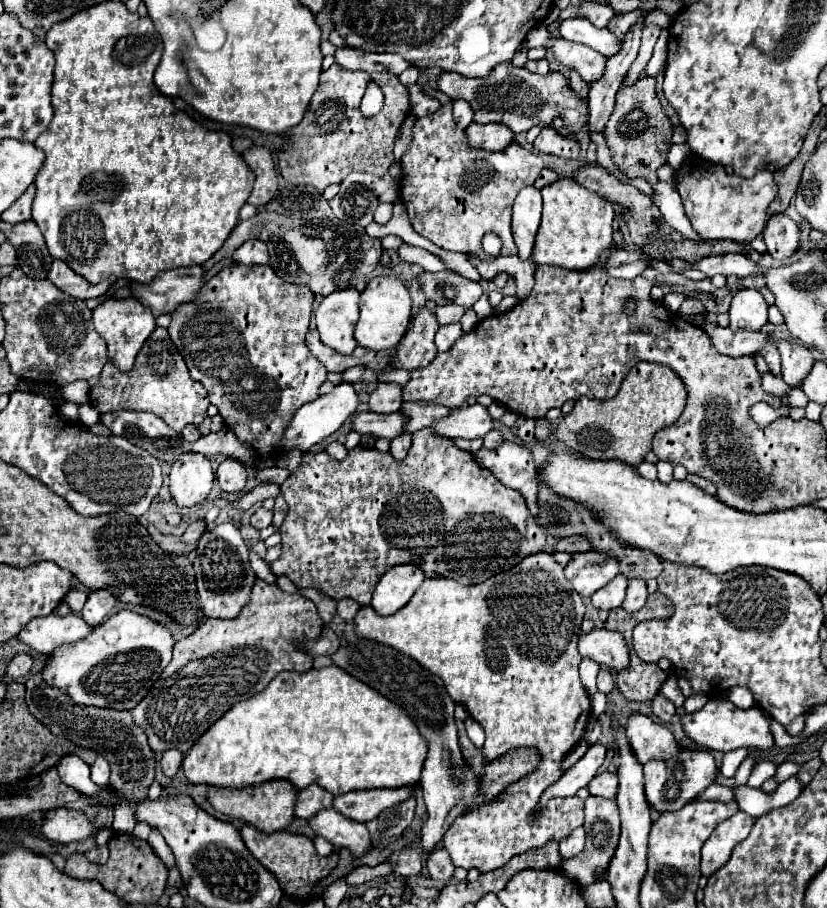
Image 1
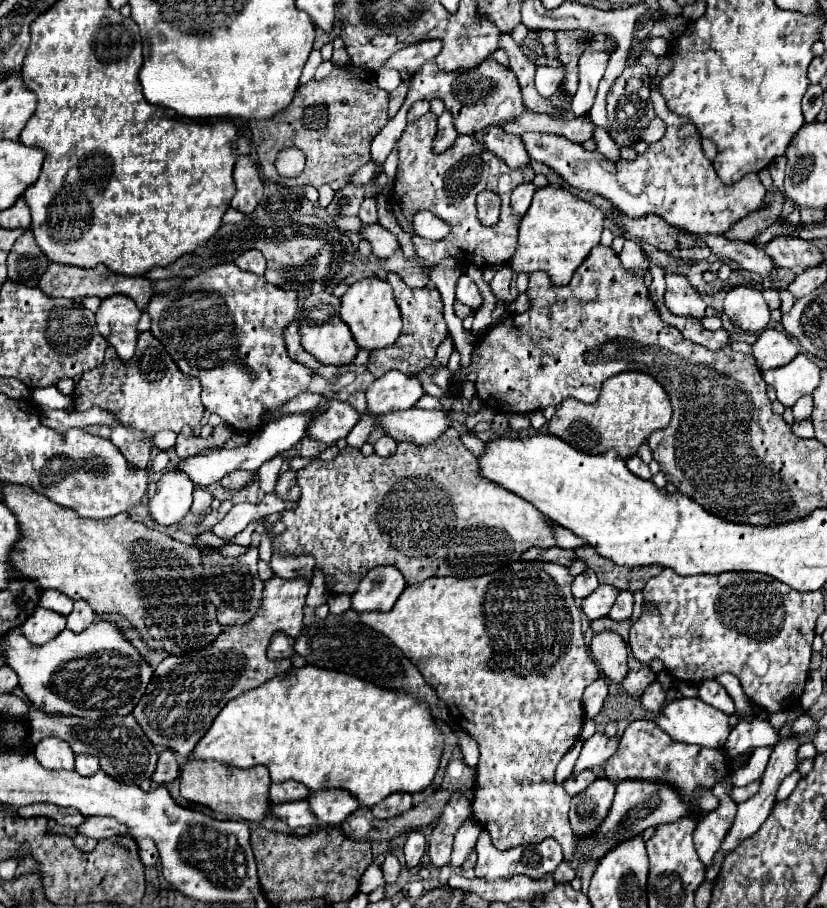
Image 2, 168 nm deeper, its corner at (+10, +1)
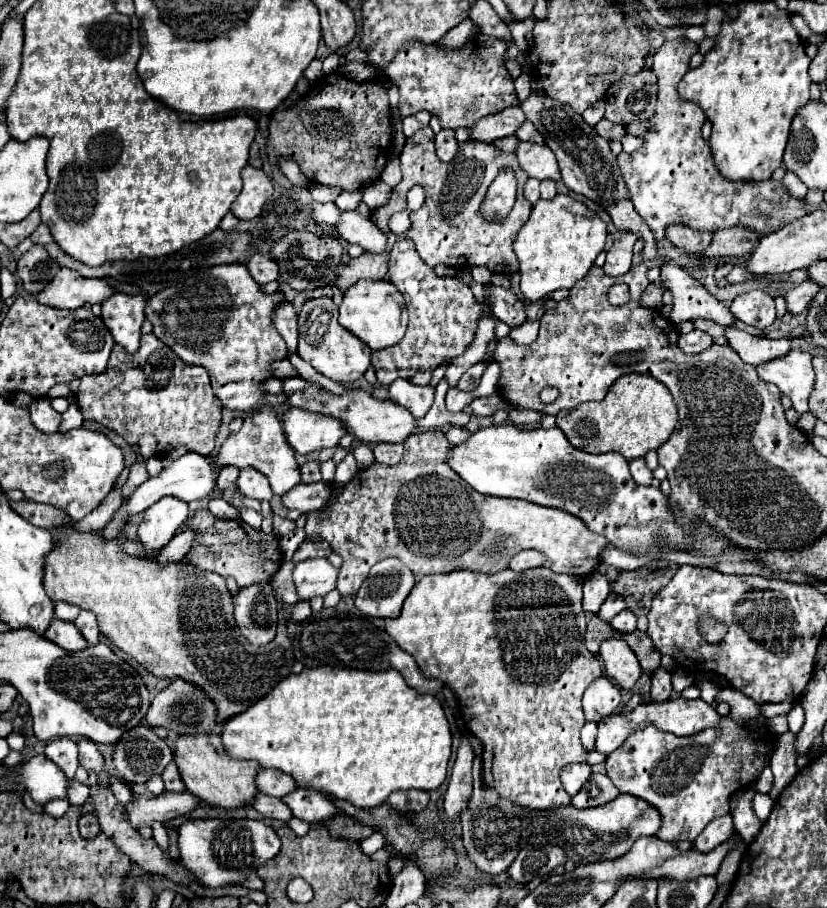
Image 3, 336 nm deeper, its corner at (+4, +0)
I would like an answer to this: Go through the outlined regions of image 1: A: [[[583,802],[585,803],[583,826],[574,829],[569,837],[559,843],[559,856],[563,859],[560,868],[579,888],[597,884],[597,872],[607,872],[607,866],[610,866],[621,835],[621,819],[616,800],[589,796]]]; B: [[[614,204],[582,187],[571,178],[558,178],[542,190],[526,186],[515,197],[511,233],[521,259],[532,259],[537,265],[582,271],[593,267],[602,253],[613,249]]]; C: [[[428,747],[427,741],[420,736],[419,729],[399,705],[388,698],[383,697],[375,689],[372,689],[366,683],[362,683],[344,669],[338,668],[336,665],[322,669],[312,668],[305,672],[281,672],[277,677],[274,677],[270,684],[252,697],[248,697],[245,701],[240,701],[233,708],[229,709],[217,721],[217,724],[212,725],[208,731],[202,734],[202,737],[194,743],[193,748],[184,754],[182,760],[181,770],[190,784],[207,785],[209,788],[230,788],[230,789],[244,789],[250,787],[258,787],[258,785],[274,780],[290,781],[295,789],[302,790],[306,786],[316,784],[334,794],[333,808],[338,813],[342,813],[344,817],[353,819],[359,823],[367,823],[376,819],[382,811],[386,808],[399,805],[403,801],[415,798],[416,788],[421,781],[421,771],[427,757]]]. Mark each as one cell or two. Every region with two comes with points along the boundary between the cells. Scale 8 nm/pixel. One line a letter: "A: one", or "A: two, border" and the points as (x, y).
A: two, border (583, 825), (585, 830), (583, 848), (576, 855), (563, 860)
B: two, border (541, 190), (542, 209), (531, 257)
C: two, border (416, 786), (402, 785), (395, 788), (368, 788), (334, 796)

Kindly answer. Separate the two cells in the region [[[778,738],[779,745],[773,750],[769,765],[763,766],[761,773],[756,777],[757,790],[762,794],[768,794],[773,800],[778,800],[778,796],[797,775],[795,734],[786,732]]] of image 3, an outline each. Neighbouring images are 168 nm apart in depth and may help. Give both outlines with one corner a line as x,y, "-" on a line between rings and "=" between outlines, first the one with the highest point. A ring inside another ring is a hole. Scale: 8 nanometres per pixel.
786,732
778,738
779,745
776,750
773,750
769,763
773,773
773,783
767,794
773,800
778,800
778,796
797,775
797,755
795,755
794,750
795,734
=
769,765
763,766
761,773
756,779
757,790
762,794
767,794
773,783
773,773

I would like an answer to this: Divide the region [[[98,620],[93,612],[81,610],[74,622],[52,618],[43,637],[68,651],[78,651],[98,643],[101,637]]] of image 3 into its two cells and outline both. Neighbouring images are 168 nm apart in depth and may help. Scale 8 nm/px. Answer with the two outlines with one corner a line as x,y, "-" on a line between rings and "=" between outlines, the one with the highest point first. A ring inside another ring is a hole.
81,610
76,620
74,620
74,625
78,627
79,633
84,636
85,641
88,645
94,645
98,643
101,632
98,625
98,620
94,616
93,612
88,610
=
52,618
46,631
44,631
43,637
68,651
78,651
88,646
88,642
79,633
78,627
74,625
74,622
61,619

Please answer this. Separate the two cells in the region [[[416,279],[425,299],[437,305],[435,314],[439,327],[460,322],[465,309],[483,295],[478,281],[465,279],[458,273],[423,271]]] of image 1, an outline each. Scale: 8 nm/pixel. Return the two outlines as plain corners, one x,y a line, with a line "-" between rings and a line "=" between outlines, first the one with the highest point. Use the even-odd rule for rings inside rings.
423,271
416,275
416,279
424,291
425,299
434,301
437,306
455,304
466,309
483,295
478,281
465,279
458,273
=
452,304
448,306
437,306
436,309
436,318
438,321
438,326
442,327
445,325
451,325
451,323
460,322
465,308

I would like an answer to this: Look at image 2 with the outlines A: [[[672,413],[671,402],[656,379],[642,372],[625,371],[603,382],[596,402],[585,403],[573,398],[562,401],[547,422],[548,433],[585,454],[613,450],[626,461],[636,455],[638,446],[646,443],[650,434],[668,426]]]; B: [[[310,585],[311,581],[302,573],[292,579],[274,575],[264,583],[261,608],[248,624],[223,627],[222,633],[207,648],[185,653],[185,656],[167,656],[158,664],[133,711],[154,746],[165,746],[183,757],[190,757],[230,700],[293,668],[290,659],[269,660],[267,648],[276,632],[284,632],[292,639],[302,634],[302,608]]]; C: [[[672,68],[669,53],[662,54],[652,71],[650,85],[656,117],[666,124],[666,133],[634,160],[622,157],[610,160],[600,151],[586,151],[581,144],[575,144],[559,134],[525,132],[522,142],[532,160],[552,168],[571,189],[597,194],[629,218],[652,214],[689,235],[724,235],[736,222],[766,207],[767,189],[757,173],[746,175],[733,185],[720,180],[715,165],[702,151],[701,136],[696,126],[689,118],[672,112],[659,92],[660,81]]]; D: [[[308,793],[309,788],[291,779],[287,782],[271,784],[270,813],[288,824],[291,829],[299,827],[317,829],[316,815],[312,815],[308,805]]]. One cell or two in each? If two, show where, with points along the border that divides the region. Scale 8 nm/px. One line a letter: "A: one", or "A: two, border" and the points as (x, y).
A: one
B: one
C: one
D: two, border (306, 799), (288, 802), (271, 804)

